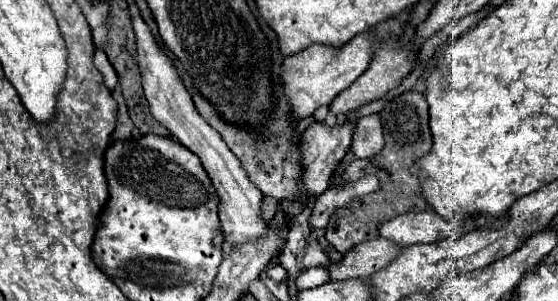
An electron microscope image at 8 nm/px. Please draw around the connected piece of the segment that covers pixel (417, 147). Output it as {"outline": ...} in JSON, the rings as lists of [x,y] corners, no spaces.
{"outline":[[[407,91],[393,99],[383,111],[385,121],[385,147],[379,155],[371,159],[357,159],[351,161],[343,175],[333,175],[331,185],[343,185],[347,181],[359,179],[361,175],[373,173],[381,181],[381,189],[373,195],[363,195],[361,199],[355,199],[349,207],[341,207],[341,211],[333,213],[333,219],[327,225],[325,239],[341,253],[345,255],[349,249],[353,249],[357,243],[369,241],[379,237],[379,225],[403,215],[403,213],[419,213],[429,209],[427,199],[423,197],[421,181],[419,181],[419,167],[417,161],[425,157],[425,153],[433,147],[431,131],[429,131],[429,115],[427,115],[427,101],[425,95],[419,91]]]}

